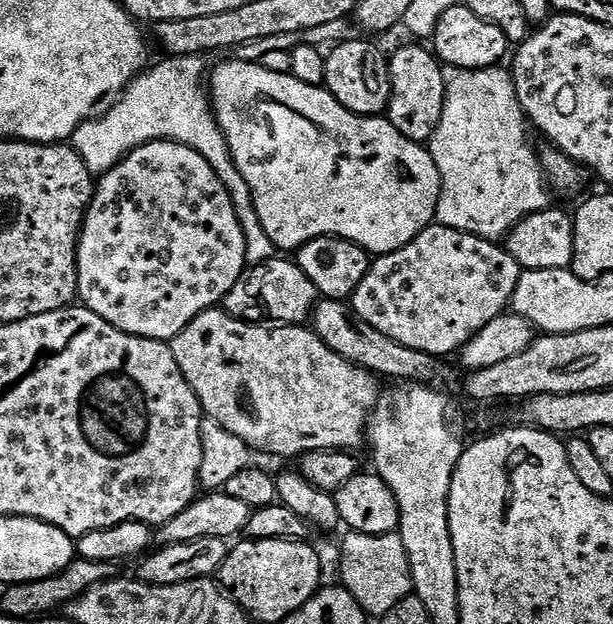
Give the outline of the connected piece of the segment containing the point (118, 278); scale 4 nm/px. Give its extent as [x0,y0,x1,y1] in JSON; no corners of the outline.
[77,142,248,342]

